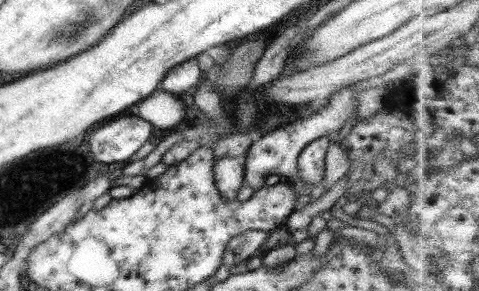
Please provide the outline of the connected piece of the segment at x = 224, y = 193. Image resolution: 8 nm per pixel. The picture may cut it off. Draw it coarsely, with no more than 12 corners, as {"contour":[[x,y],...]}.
{"contour":[[224,156],[213,163],[220,198],[235,201],[243,160]]}

